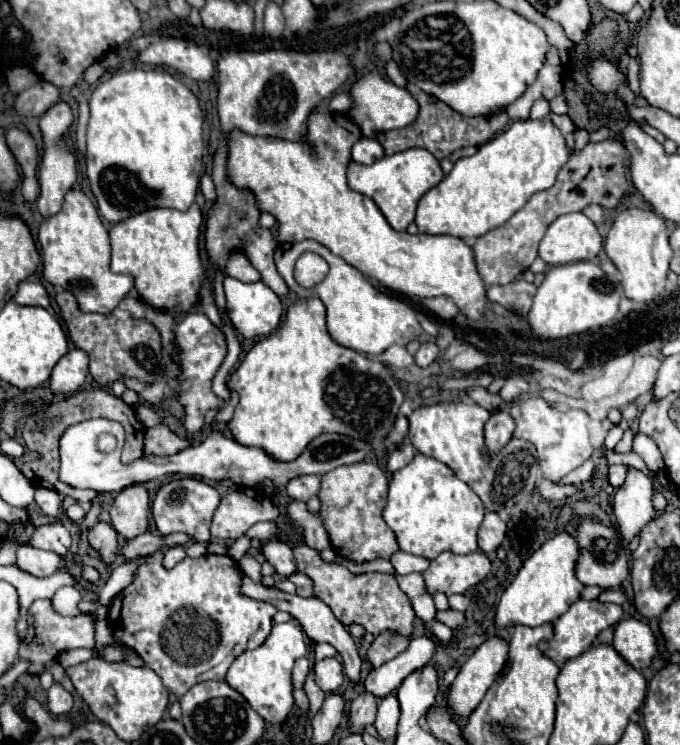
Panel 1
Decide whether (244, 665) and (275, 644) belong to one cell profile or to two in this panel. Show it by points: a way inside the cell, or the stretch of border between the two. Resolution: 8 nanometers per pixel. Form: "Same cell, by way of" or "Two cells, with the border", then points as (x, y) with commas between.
Same cell, by way of (264, 665)

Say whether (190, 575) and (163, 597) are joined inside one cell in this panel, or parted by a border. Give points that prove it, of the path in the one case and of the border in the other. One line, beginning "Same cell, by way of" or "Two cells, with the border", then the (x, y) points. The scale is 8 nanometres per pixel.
Same cell, by way of (173, 582)

